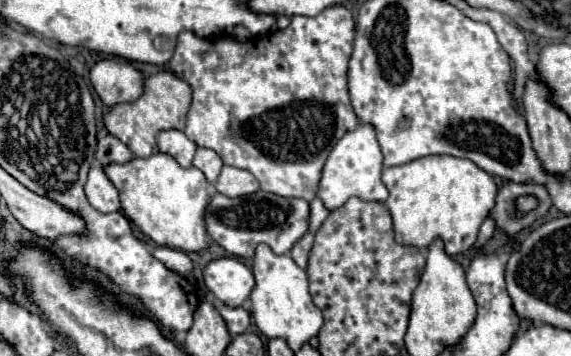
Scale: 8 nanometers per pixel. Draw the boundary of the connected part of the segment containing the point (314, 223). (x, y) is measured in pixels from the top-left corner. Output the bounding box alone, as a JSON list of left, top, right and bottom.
[309,197,329,233]

